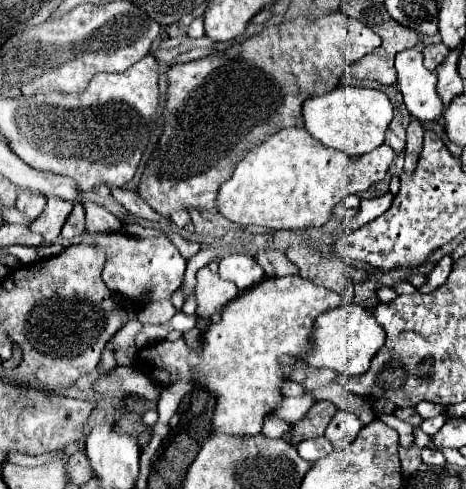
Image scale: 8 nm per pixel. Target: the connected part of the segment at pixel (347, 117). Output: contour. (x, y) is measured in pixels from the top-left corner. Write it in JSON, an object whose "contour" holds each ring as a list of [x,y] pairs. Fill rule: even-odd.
{"contour":[[[339,85],[325,95],[307,99],[307,103],[303,103],[303,119],[305,129],[325,147],[339,149],[347,155],[365,155],[383,143],[393,119],[393,103],[381,89]]]}

